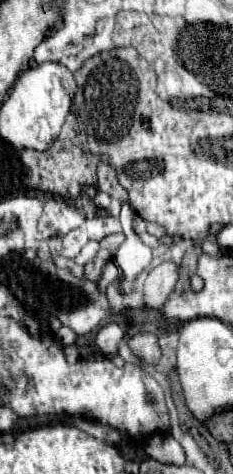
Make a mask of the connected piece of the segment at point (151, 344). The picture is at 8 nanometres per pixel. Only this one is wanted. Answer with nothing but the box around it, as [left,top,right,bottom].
[129,333,161,365]

